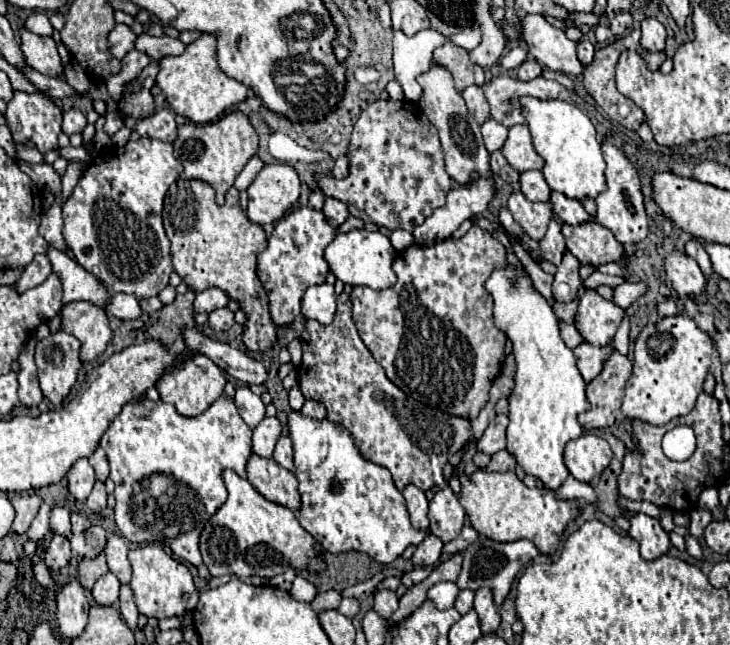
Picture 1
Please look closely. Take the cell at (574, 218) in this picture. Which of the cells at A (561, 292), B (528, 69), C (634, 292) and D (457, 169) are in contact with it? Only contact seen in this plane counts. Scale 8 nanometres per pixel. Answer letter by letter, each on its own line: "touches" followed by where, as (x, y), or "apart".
A: apart
B: apart
C: apart
D: apart

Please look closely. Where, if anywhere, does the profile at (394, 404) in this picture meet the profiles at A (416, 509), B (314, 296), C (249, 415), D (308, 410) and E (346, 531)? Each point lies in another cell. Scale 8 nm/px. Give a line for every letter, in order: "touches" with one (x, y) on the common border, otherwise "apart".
A: touches (415, 486)
B: touches (332, 318)
C: apart
D: touches (320, 403)
E: touches (363, 456)

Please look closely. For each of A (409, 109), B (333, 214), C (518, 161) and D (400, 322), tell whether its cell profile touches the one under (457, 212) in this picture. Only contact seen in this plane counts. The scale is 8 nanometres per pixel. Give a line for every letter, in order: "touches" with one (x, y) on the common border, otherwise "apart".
A: touches (435, 208)
B: apart
C: apart
D: touches (432, 244)

